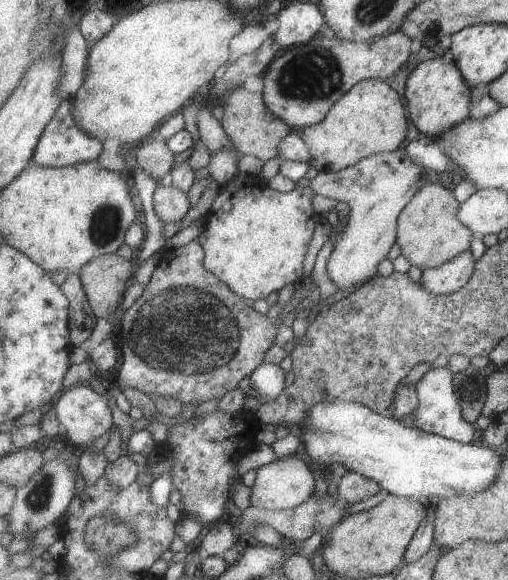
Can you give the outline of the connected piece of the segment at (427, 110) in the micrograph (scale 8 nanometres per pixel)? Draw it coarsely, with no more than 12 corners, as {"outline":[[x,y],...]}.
{"outline":[[455,61],[421,63],[408,110],[439,141],[471,117],[471,87]]}

